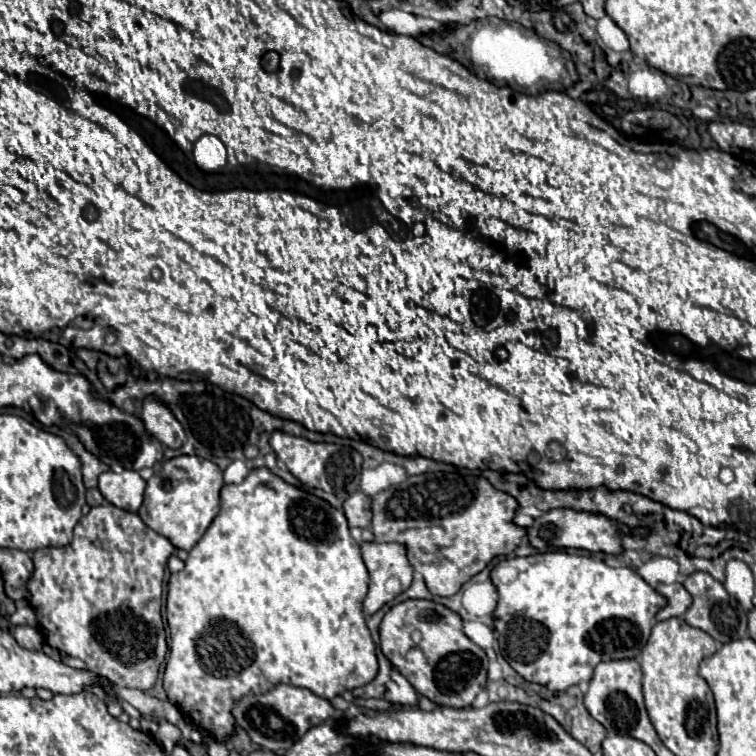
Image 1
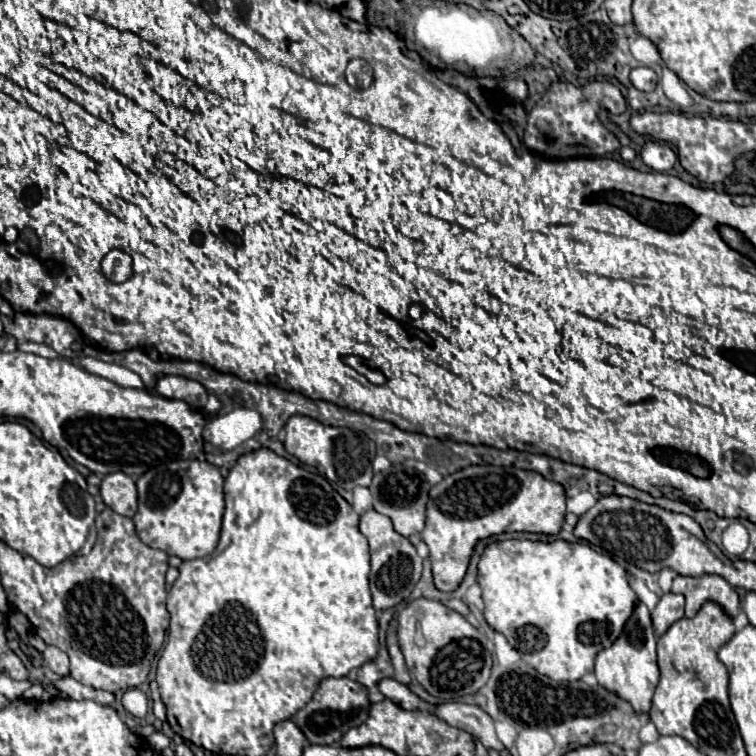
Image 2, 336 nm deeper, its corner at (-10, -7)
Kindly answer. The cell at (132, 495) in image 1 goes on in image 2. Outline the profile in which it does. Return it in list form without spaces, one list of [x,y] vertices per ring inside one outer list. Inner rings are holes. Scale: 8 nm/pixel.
[[[124,472],[106,474],[100,484],[100,496],[108,508],[132,518],[138,510],[138,492],[134,480]]]

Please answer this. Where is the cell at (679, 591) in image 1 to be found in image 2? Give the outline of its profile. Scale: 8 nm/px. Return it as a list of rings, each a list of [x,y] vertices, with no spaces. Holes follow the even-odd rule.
[[[668,592],[660,598],[656,608],[652,610],[652,622],[656,636],[662,636],[676,620],[684,616],[684,596]]]

